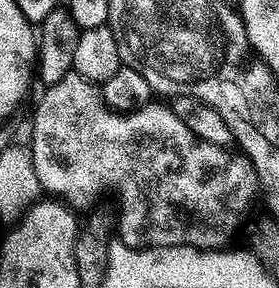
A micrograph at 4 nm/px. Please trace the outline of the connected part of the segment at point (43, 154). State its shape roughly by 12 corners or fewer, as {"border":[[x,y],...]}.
{"border":[[70,73],[33,117],[42,192],[112,183],[129,247],[221,249],[253,164]]}

